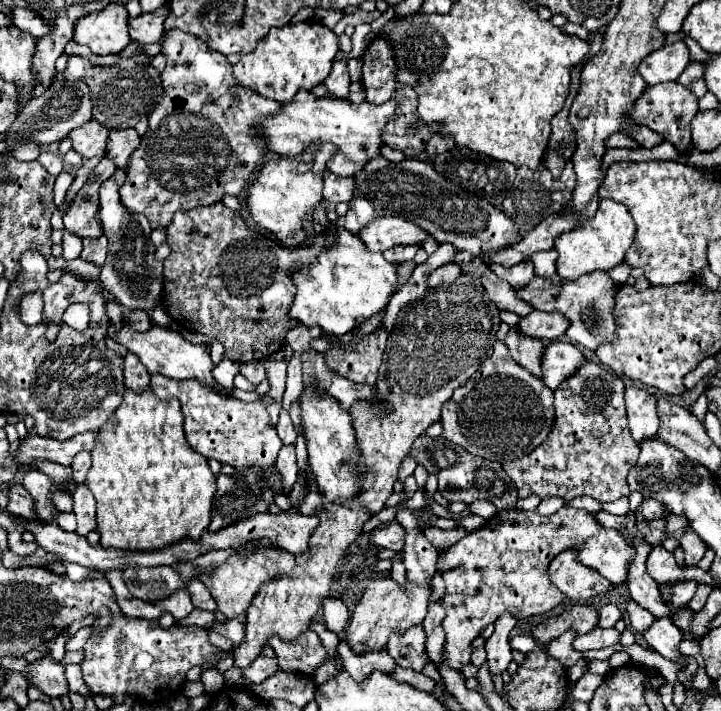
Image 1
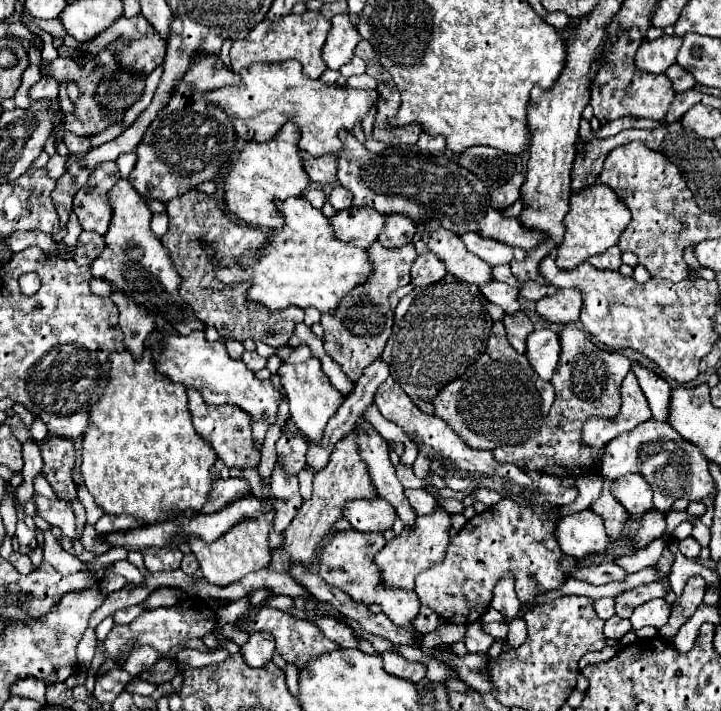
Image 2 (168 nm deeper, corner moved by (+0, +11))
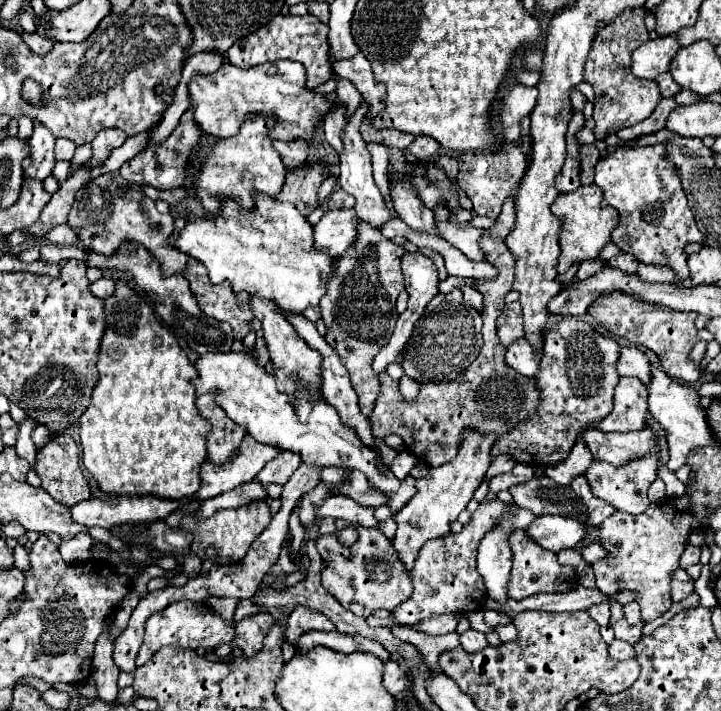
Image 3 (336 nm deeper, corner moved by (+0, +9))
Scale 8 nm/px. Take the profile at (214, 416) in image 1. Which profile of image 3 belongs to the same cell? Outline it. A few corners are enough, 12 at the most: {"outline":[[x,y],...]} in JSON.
{"outline":[[199,396],[201,416],[211,422],[207,452],[221,466],[247,432],[215,404]]}

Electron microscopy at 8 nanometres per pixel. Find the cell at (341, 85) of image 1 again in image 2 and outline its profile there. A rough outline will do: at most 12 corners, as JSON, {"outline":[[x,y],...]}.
{"outline":[[347,14],[333,16],[323,60],[339,70],[353,58],[361,34]]}

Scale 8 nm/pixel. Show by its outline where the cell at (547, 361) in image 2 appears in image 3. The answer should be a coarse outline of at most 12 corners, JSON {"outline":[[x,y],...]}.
{"outline":[[525,338],[505,350],[505,364],[521,376],[535,376],[541,350]]}

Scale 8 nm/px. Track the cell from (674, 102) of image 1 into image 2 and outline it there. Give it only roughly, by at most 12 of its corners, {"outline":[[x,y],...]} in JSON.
{"outline":[[623,32],[591,88],[595,118],[665,122],[665,74],[635,66],[640,32]]}

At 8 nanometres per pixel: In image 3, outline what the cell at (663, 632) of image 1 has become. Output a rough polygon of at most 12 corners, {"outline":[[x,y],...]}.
{"outline":[[637,602],[623,606],[625,620],[629,624],[641,622]]}

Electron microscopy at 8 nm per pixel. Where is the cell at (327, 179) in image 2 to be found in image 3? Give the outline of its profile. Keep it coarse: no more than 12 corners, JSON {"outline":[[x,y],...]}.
{"outline":[[303,138],[273,140],[287,168],[301,168],[311,158]]}

